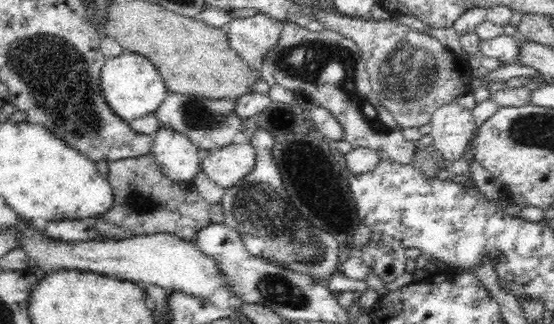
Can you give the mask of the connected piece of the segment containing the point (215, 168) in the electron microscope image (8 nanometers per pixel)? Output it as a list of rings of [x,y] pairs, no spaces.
[[[232,143],[210,150],[201,158],[201,166],[216,184],[224,189],[236,186],[256,164],[256,151],[251,143]]]

